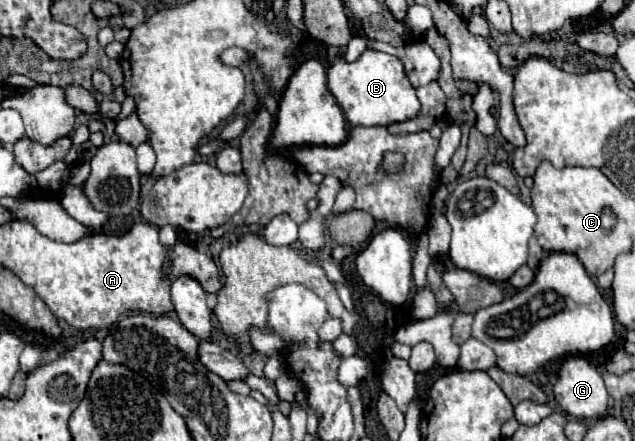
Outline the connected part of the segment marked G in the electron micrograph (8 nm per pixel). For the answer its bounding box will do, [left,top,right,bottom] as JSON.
[554,354,608,418]

